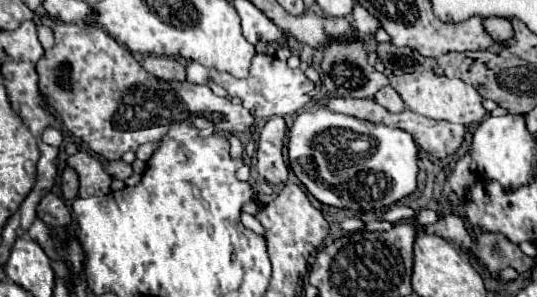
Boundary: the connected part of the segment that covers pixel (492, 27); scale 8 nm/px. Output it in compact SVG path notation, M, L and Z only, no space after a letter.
M497 17L483 19L483 27L495 45L503 45L513 37L513 27L511 27L511 21L507 19L497 19Z

